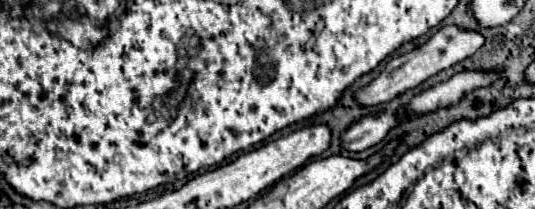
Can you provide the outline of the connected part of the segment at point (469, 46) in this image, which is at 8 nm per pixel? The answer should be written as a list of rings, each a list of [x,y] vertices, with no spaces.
[[[442,26],[426,44],[414,48],[408,54],[402,54],[398,58],[392,58],[386,64],[386,68],[382,70],[382,74],[372,84],[364,86],[356,94],[356,100],[362,106],[374,106],[374,104],[380,104],[380,102],[388,102],[388,100],[396,98],[398,94],[402,94],[402,92],[406,92],[410,88],[416,88],[420,82],[424,82],[426,78],[438,74],[440,70],[450,68],[452,64],[456,64],[456,62],[472,56],[482,44],[484,44],[484,36],[480,32],[464,30],[460,26]]]

